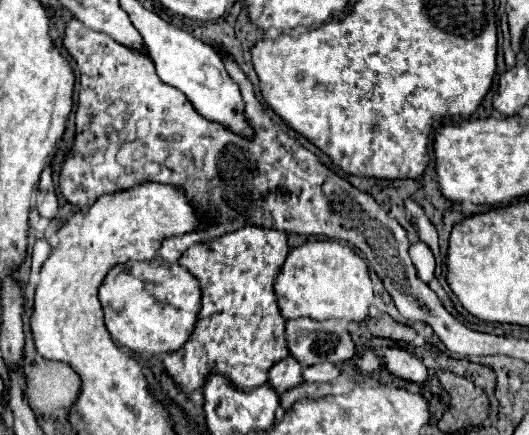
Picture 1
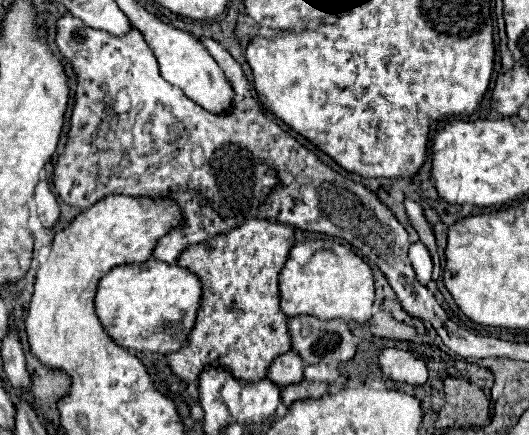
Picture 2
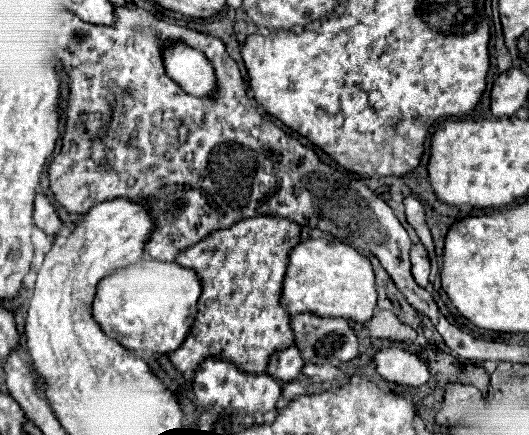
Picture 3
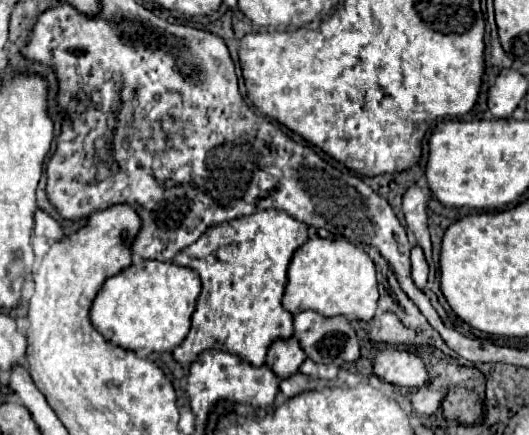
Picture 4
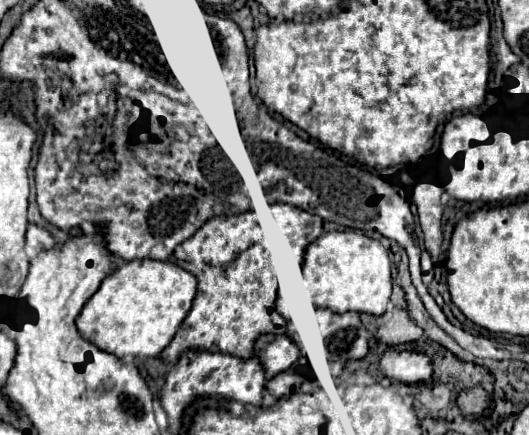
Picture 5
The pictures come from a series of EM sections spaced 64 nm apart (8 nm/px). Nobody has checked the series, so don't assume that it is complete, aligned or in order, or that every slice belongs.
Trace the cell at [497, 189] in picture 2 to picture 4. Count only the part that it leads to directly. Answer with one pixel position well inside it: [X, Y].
[472, 163]

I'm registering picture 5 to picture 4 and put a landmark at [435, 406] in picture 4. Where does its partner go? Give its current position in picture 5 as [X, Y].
[445, 402]

